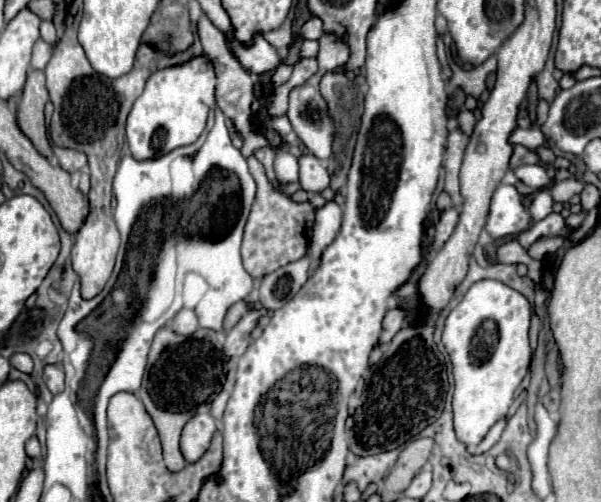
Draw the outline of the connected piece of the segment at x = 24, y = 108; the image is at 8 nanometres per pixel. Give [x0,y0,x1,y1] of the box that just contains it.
[17,70,53,160]

